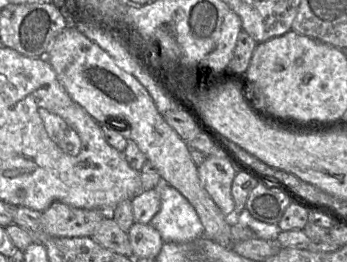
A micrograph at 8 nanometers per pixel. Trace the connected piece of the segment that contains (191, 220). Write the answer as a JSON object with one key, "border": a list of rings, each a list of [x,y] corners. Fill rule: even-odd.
{"border":[[[163,182],[159,187],[161,207],[150,224],[160,233],[164,242],[194,243],[203,236],[203,225],[192,204],[176,188]]]}

